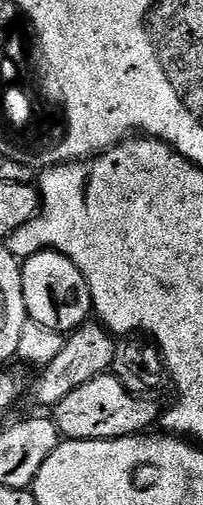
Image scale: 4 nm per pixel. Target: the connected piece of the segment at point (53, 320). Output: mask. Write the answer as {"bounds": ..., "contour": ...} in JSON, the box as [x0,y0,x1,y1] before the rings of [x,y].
{"bounds":[22,250,92,334],"contour":[[[47,250],[36,252],[22,264],[24,302],[31,321],[47,332],[69,334],[87,323],[92,312],[90,287],[80,269],[65,254]]]}

